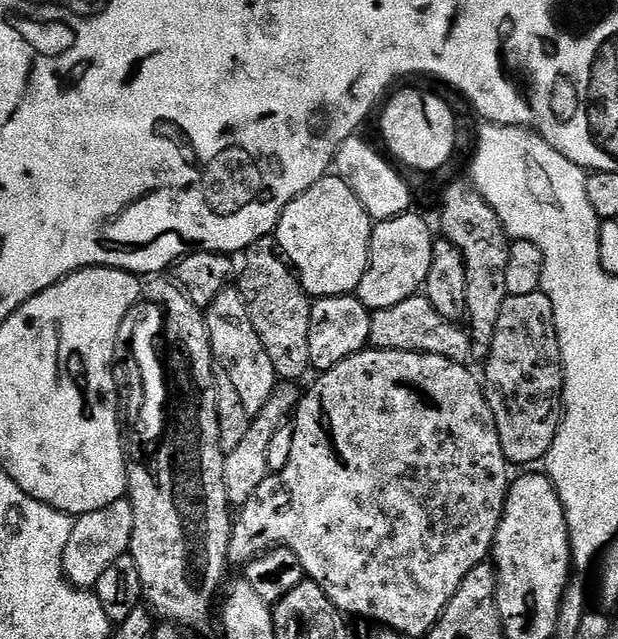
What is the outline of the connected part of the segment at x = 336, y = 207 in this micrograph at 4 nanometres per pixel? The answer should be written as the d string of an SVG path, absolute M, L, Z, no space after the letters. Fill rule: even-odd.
M329 174L314 186L307 188L301 196L294 197L285 206L284 213L276 223L274 241L276 240L277 245L275 244L275 247L282 253L294 276L300 279L301 286L312 295L312 298L346 296L359 289L368 269L368 247L372 241L373 227L372 217L364 209L362 202L358 202L350 186L346 186L346 182L339 176Z

